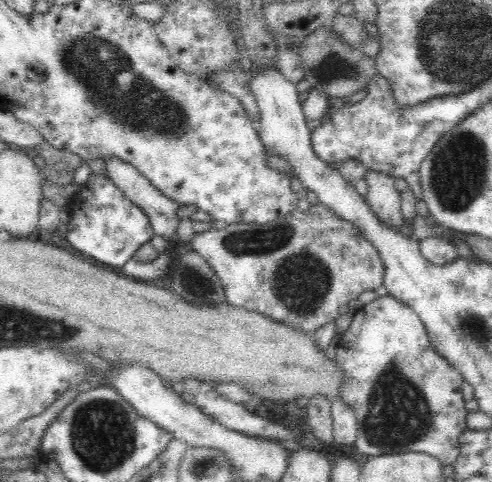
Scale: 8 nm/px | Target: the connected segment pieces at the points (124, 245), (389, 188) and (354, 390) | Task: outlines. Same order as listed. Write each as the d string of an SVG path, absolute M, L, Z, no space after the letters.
M92 173L88 182L81 186L79 193L69 197L68 210L70 221L67 223L66 241L78 252L108 266L124 266L135 257L140 245L148 243L155 236L146 211L140 205L132 203L107 176Z
M369 170L364 180L368 184L368 193L363 197L379 222L387 224L388 228L405 229L406 223L400 209L401 192L394 187L395 178Z
M388 294L378 296L368 304L355 305L351 313L352 322L348 330L341 334L339 345L337 346L335 363L341 368L341 372L343 372L342 384L340 384L340 398L352 408L358 421L357 438L352 448L358 448L360 454L366 454L369 457L394 454L394 452L398 454L402 452L424 452L441 460L442 466L453 465L458 456L460 456L459 436L462 434L462 431L467 429L466 416L468 409L466 409L465 401L462 397L461 389L464 377L460 374L460 371L448 363L442 355L436 352L432 344L430 344L428 331L426 331L426 327L424 327L424 323L420 320L416 311L398 299Z

